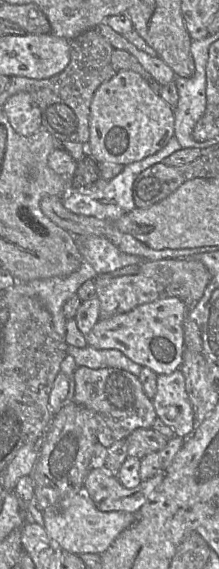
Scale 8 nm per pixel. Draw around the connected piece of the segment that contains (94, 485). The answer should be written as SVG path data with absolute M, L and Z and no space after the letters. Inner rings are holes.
M92 468L85 481L84 490L102 512L125 511L136 514L149 496L162 483L165 470L154 477L142 481L135 488L126 488L105 468Z

